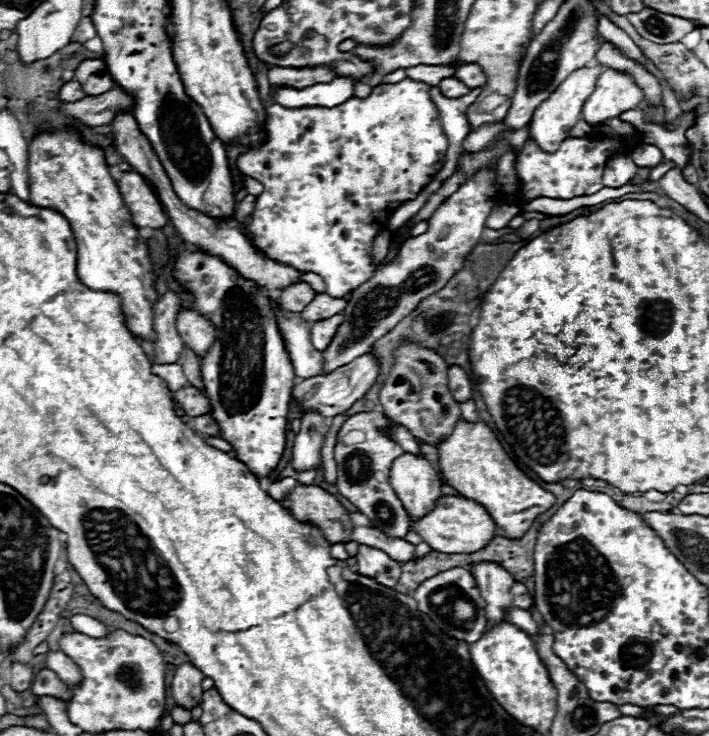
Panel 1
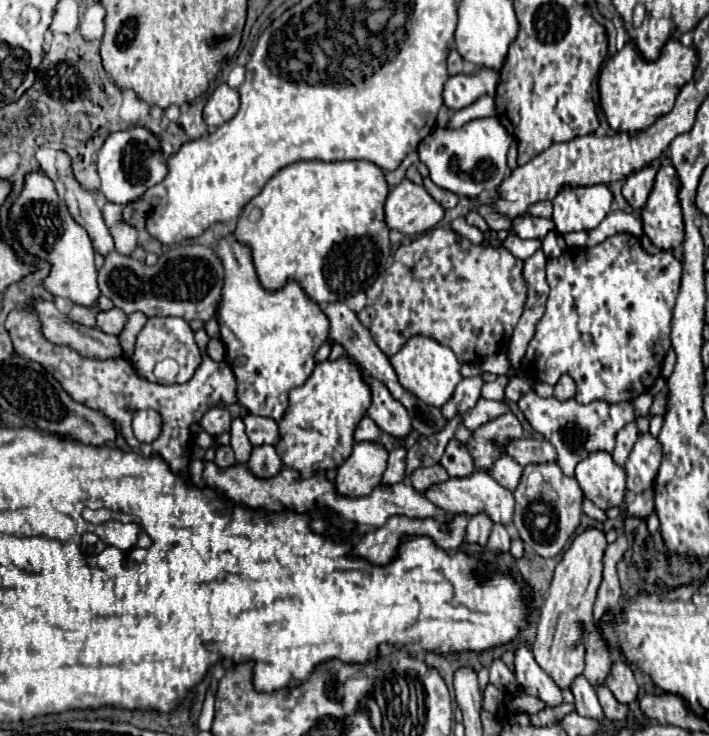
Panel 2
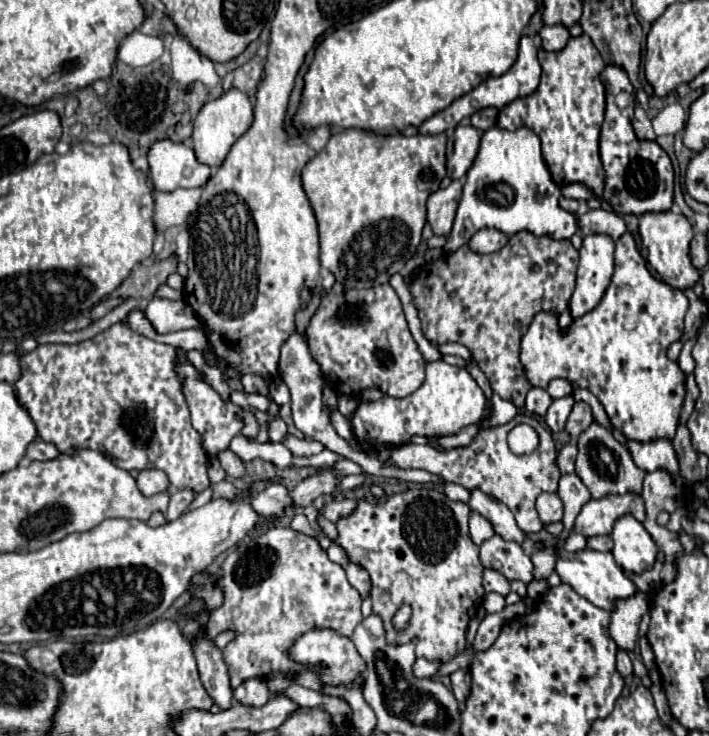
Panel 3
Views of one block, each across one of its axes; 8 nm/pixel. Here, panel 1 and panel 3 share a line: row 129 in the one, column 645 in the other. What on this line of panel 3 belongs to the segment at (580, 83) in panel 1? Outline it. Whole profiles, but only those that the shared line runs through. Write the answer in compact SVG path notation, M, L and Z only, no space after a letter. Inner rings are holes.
M622 516L612 530L614 538L614 558L616 562L632 574L642 574L652 570L658 556L658 546L644 526L632 516Z

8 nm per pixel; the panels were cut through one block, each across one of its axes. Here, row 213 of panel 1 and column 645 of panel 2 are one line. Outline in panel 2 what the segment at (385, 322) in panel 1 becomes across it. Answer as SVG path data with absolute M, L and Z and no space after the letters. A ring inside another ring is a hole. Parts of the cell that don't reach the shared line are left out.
M642 434L640 440L634 444L630 458L624 466L628 476L628 490L640 494L654 486L656 472L660 468L662 448L660 442L652 434Z

